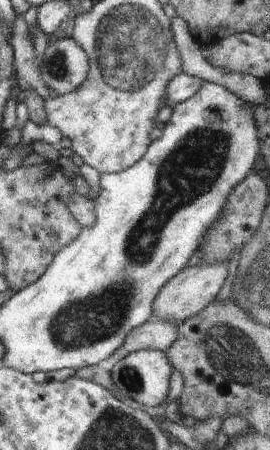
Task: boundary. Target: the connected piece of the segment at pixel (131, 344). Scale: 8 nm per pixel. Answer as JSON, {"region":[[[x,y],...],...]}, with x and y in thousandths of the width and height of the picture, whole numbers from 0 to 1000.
{"region":[[[559,707],[522,724],[493,731],[463,749],[456,764],[422,782],[426,791],[448,800],[474,787],[530,776],[581,776],[611,782],[656,751],[659,724]]]}

